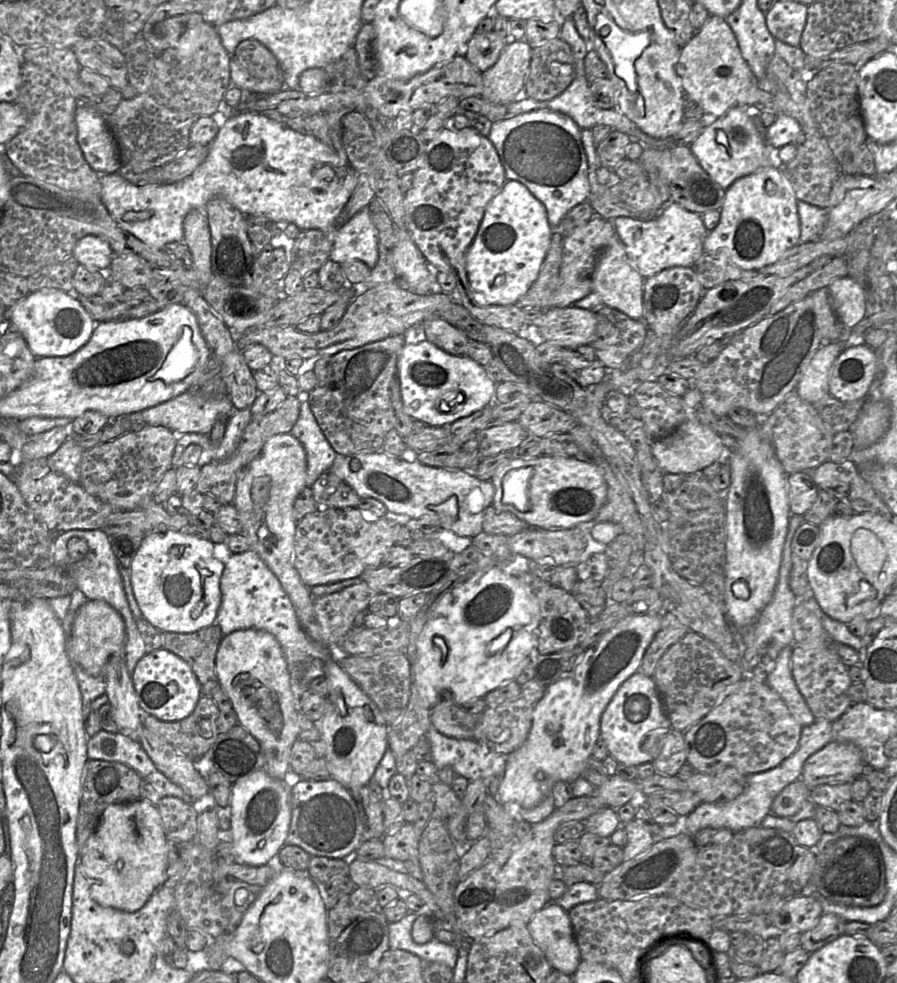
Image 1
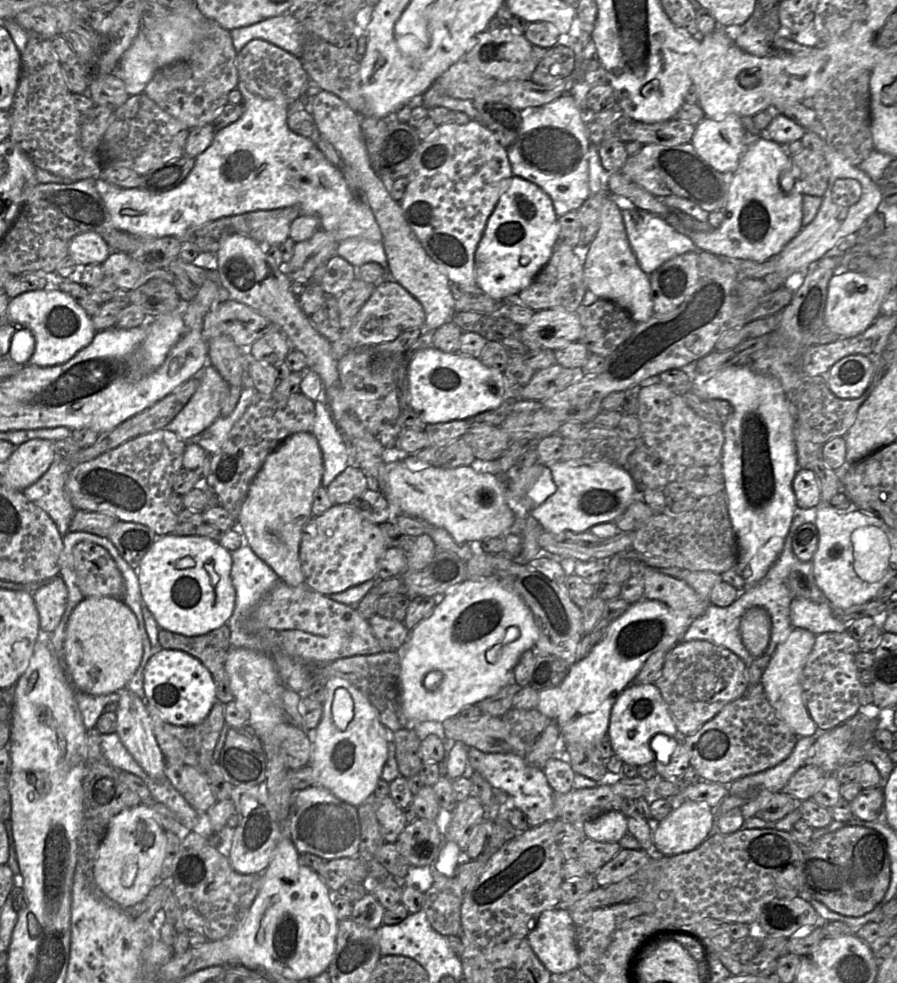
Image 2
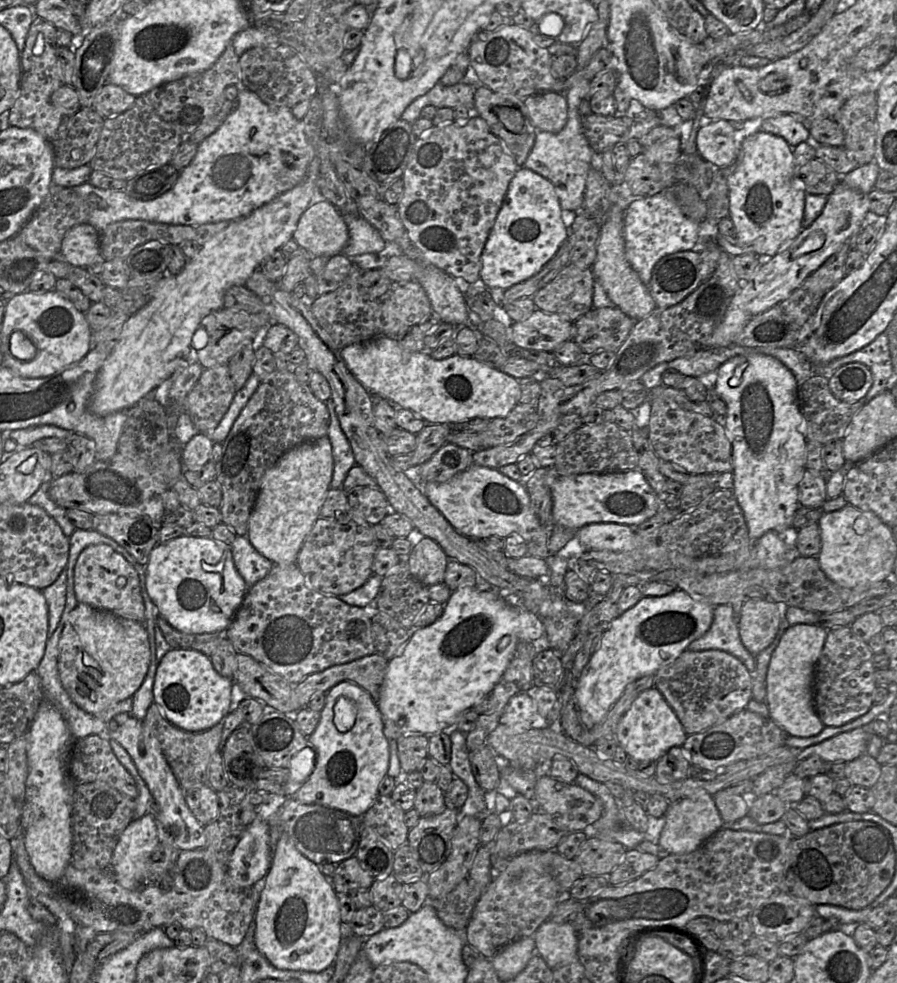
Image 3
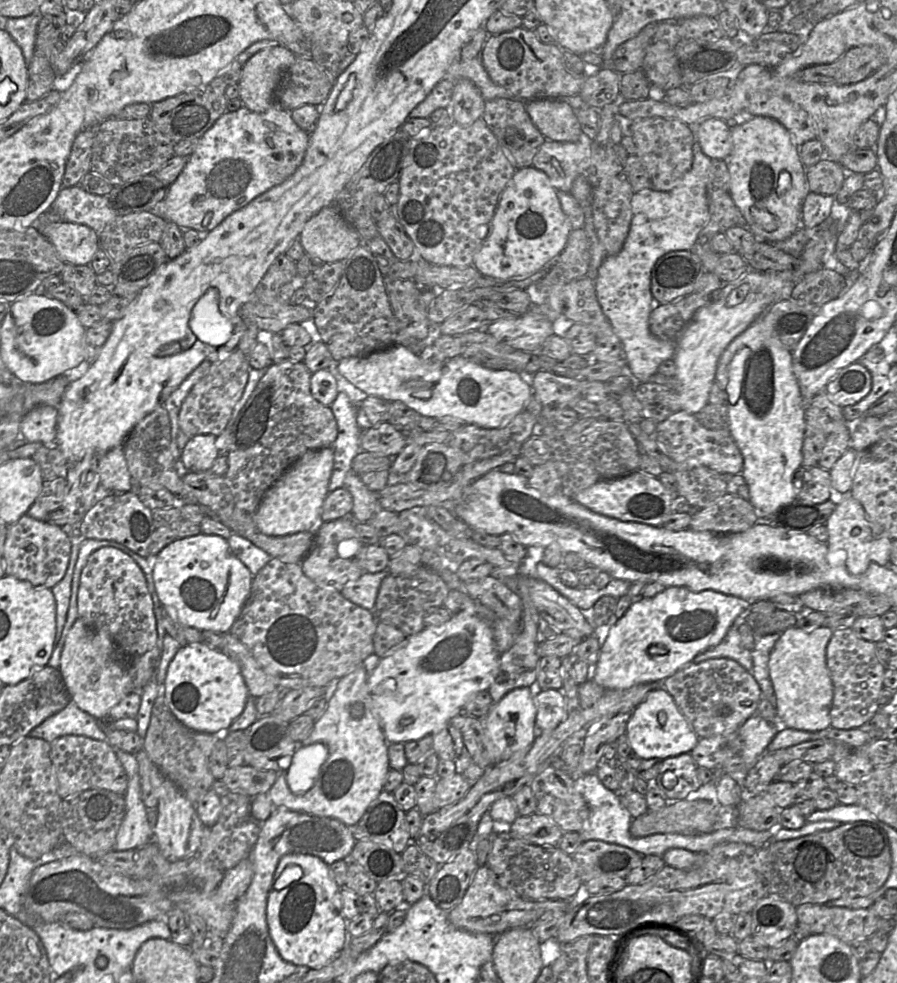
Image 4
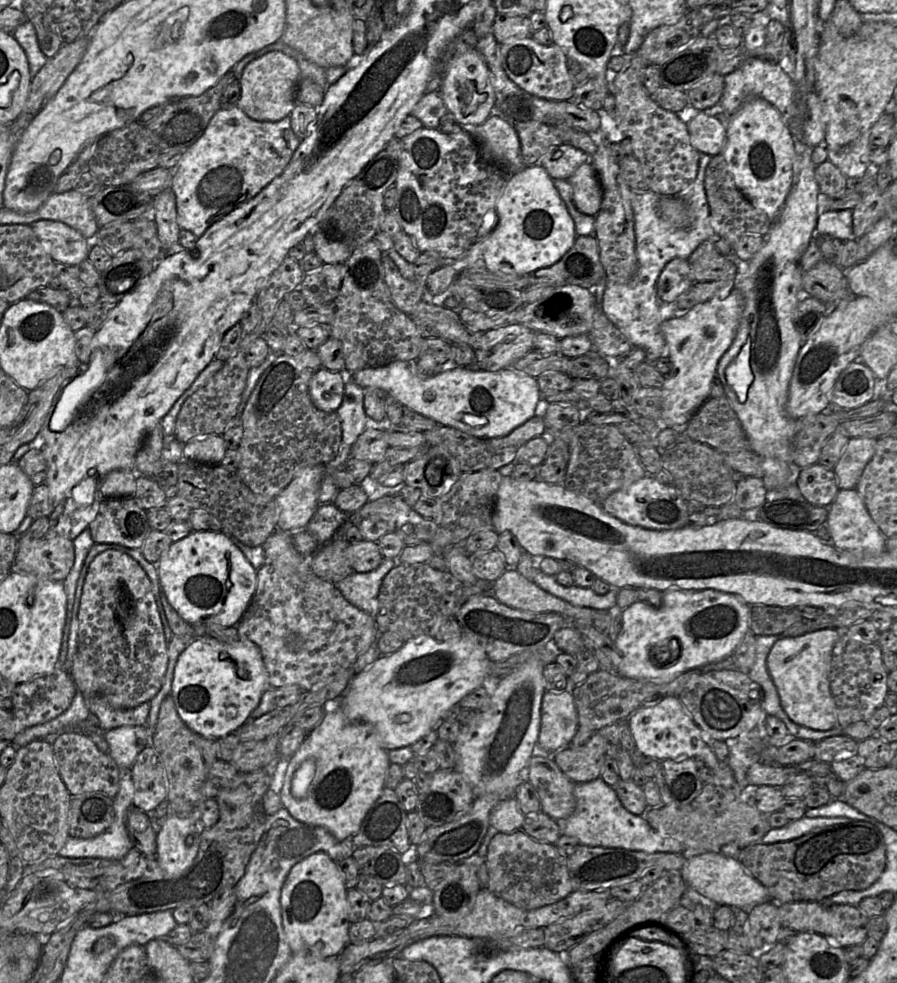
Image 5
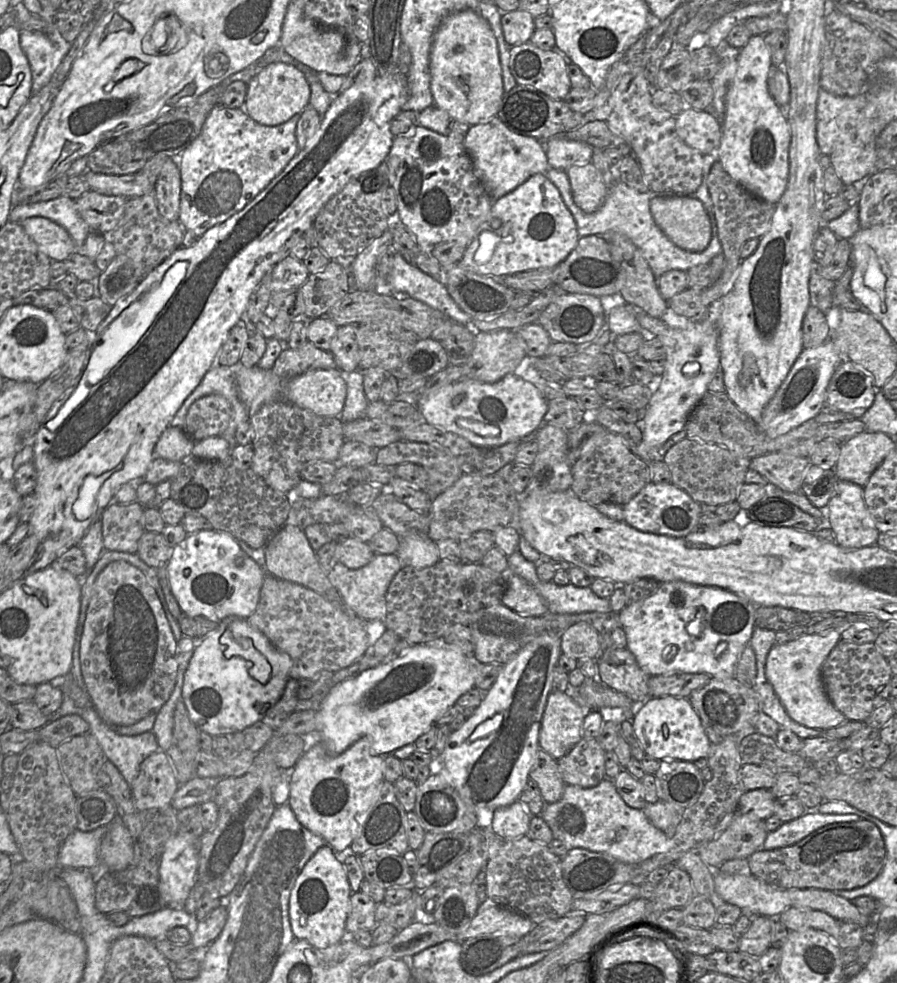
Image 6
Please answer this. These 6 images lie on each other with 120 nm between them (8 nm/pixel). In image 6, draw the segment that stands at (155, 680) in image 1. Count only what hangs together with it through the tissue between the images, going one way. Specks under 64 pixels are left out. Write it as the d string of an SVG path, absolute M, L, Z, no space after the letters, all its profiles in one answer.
M229 616L195 648L184 674L181 699L189 718L199 731L213 737L234 734L263 720L268 710L280 699L290 679L291 666L289 655L276 649L267 637L253 628L246 619Z

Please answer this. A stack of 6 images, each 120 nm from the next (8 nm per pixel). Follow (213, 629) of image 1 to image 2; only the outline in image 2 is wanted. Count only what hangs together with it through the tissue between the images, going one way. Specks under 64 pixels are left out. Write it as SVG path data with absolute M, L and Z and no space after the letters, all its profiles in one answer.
M227 625L196 636L186 636L160 628L158 639L162 648L181 650L197 658L212 675L223 666L227 653L232 648Z

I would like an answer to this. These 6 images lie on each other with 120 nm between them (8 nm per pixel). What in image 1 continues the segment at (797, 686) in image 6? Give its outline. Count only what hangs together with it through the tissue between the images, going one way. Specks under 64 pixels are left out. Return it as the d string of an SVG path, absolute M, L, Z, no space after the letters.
M788 645L781 650L775 664L769 667L767 684L780 695L792 715L804 727L811 725L815 717L792 676L791 656L795 645Z

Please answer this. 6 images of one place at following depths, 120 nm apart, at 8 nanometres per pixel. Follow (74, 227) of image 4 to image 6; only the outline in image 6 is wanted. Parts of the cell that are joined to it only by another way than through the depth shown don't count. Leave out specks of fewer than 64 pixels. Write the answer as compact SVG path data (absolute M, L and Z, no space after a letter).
M30 217L20 224L52 261L64 261L79 251L66 229L48 218Z

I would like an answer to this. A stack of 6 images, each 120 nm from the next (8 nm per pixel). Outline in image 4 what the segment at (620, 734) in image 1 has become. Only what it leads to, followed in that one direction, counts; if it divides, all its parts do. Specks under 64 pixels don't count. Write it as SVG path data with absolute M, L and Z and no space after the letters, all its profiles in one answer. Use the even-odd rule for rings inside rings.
M661 685L659 688L651 690L633 710L625 734L633 753L643 760L656 759L663 761L669 757L690 753L699 741L699 737L690 728L672 696ZM659 712L664 712L666 715L666 721L663 725L657 720Z

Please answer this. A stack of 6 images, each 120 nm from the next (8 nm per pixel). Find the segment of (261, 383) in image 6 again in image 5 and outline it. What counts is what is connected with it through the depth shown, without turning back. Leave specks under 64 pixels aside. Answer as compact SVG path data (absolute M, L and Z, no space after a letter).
M319 368L309 381L309 395L313 404L323 411L336 411L344 394L344 381L339 371Z

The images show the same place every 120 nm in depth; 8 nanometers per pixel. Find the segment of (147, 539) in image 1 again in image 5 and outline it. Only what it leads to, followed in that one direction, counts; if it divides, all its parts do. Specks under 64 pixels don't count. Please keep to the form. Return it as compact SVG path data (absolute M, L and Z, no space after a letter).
M192 531L172 542L156 563L161 589L187 623L236 626L257 586L257 569L224 532Z

